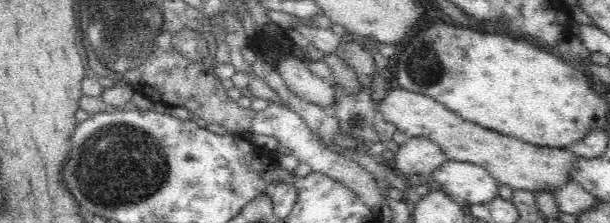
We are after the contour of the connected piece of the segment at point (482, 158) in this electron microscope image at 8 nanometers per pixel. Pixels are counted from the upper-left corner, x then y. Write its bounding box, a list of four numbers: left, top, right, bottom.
[376,87,579,193]

